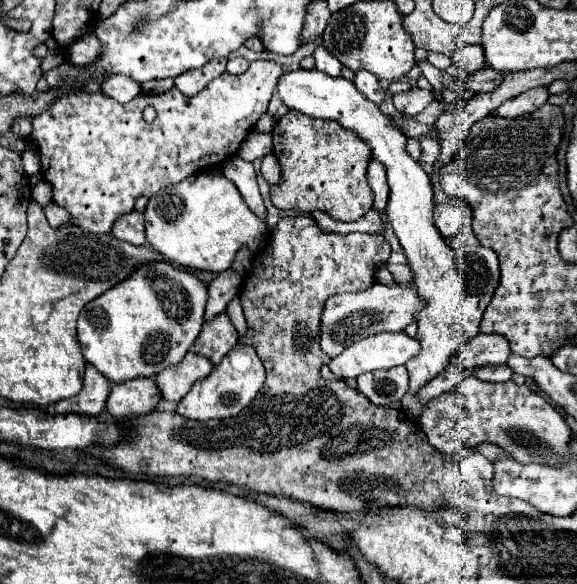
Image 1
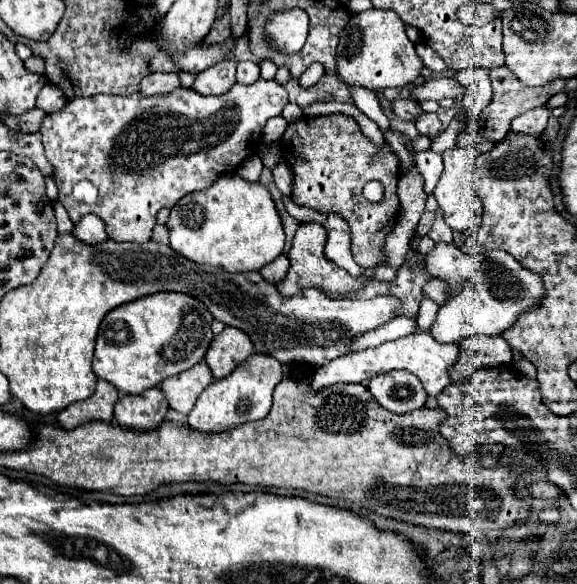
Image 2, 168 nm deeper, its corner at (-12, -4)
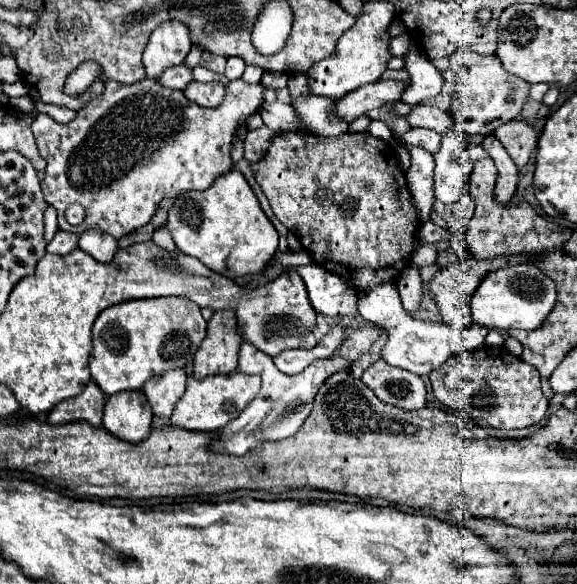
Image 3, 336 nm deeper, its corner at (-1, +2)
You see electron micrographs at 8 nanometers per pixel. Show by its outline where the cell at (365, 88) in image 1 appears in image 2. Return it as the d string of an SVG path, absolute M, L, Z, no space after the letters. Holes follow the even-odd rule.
M394 98L392 102L390 102L390 106L392 106L392 112L396 114L396 116L400 116L400 118L406 118L406 120L416 120L420 114L424 114L424 110L416 104L416 102L412 102L412 100L406 100L406 98Z

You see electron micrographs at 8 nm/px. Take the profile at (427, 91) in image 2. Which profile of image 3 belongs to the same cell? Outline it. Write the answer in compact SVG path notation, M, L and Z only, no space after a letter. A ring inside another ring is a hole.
M373 82L373 84L365 84L353 92L349 92L347 96L343 96L341 100L337 100L333 114L351 124L355 118L359 118L361 114L367 114L367 110L379 108L387 102L395 102L401 100L401 94L407 86L403 82Z

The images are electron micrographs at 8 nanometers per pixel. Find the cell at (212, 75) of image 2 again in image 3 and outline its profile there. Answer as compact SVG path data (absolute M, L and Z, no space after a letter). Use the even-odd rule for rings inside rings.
M191 82L183 92L189 100L197 102L199 106L207 106L207 108L217 108L225 96L225 88L221 82L207 82L207 84Z

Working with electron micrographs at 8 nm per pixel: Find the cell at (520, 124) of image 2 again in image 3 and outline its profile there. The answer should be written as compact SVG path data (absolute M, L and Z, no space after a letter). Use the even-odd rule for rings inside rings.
M511 120L495 130L495 138L503 144L509 158L517 164L517 168L523 168L537 146L537 132L527 122Z

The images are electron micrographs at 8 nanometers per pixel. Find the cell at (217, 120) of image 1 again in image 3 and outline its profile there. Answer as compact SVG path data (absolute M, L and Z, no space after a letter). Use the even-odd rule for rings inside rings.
M139 80L131 86L121 82L107 82L105 92L77 112L77 118L69 124L57 124L45 114L37 114L31 130L35 134L41 156L47 160L45 178L41 182L45 202L57 210L59 228L83 234L83 230L101 230L113 238L121 238L145 224L155 216L163 198L175 198L189 190L207 190L217 176L231 170L231 140L237 126L249 114L255 114L263 104L263 84L247 84L233 80L227 86L225 102L213 110L197 106L187 100L181 90L161 86L157 80ZM69 204L81 204L87 212L81 226L71 226L65 220L65 208Z

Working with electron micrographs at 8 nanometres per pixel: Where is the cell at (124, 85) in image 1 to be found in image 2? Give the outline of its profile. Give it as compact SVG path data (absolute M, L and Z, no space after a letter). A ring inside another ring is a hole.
M154 72L154 74L144 76L144 80L140 82L138 92L140 92L142 96L156 96L156 94L172 92L172 90L178 88L178 86L180 86L180 82L178 82L178 74L174 74L174 72L170 72L170 74Z

